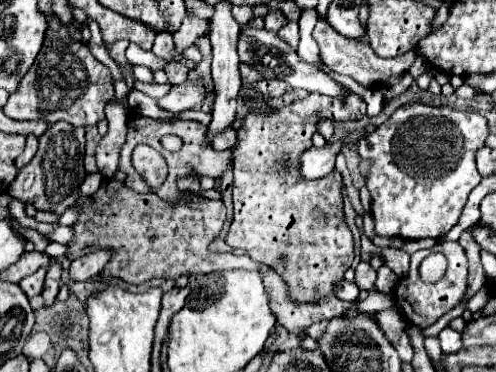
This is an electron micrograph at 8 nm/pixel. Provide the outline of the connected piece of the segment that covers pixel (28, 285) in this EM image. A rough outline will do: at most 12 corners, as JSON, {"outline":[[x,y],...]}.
{"outline":[[39,269],[19,281],[31,299],[43,291],[47,269]]}

